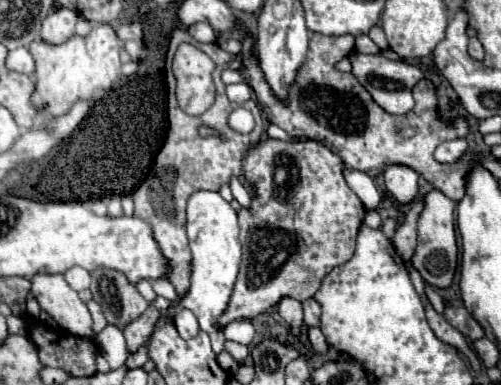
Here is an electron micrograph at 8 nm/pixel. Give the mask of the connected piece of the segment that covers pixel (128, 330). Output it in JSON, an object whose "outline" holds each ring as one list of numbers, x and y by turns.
{"outline":[[149,306,137,320,133,320,125,326,123,334,125,334,125,340,127,340,129,352,137,352,149,340,151,332,153,332,153,326,155,326,159,316,161,316,161,312,153,306]]}

